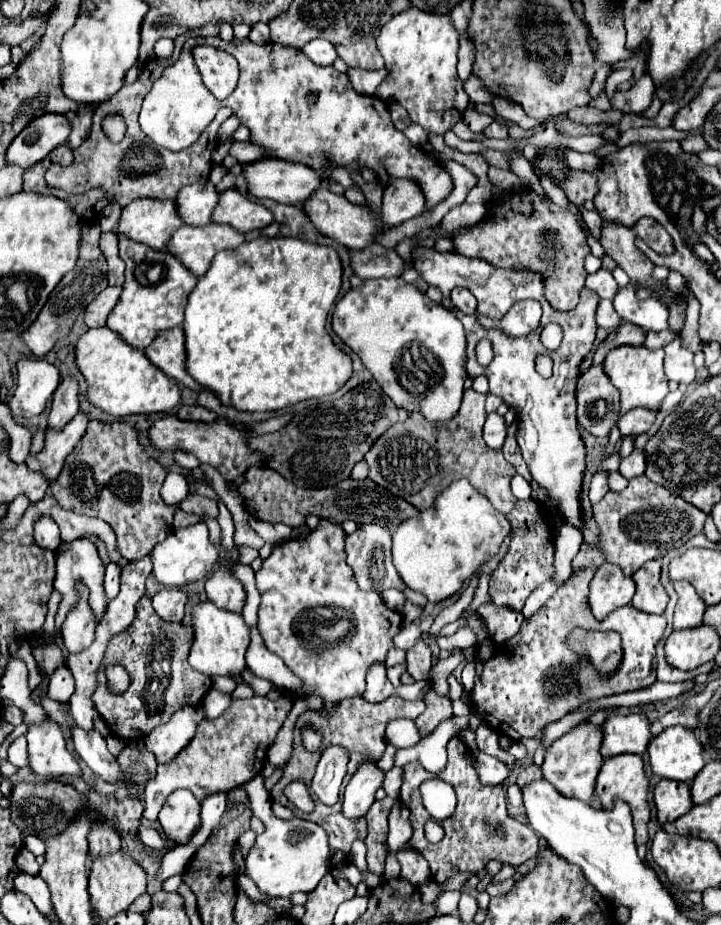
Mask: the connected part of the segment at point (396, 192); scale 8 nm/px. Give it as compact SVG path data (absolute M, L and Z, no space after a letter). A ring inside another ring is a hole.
M396 179L384 189L380 217L388 227L396 227L424 211L424 195L414 181Z

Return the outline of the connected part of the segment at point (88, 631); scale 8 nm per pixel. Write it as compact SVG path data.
M82 585L78 589L82 593L82 599L80 599L78 607L68 613L68 617L62 625L62 639L64 639L68 653L78 653L78 651L84 651L86 647L90 647L94 641L94 629L96 629L94 615L86 601L88 593Z

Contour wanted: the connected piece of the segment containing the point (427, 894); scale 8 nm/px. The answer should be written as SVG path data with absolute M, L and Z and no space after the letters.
M434 881L420 885L419 889L422 894L421 899L423 903L433 902L443 891L442 887Z

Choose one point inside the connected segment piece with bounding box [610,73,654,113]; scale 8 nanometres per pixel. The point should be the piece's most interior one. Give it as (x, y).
(638, 98)

